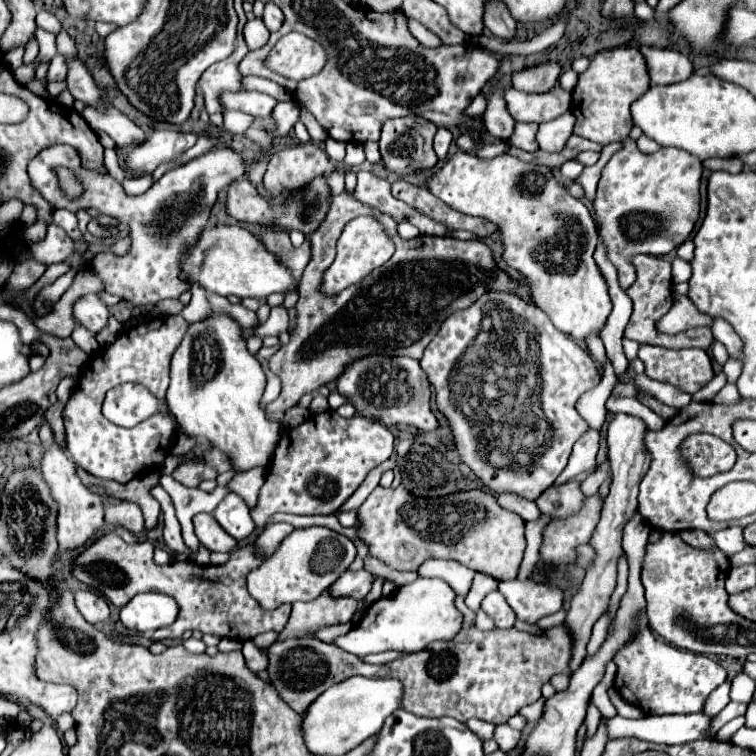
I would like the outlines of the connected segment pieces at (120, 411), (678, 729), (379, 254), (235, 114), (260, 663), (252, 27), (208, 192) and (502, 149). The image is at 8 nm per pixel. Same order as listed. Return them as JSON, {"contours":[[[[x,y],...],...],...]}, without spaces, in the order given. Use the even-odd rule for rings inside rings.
{"contours":[[[[126,383],[106,393],[102,411],[112,423],[120,427],[134,427],[156,411],[166,411],[166,405],[160,403],[154,395],[150,395],[146,387]]],[[[702,713],[692,715],[660,715],[642,719],[624,719],[616,715],[614,719],[604,719],[608,739],[636,737],[650,743],[680,745],[698,739],[716,739],[710,731],[712,717]]],[[[374,217],[352,219],[344,227],[344,231],[338,239],[338,255],[336,255],[334,263],[324,271],[322,295],[338,295],[338,291],[342,291],[344,287],[358,283],[358,279],[364,279],[366,275],[370,275],[370,271],[382,267],[382,263],[386,263],[392,257],[392,253],[394,253],[394,245],[386,237],[386,233],[376,223]]],[[[227,111],[223,114],[223,128],[230,133],[244,133],[250,125],[250,115],[240,111]]],[[[244,641],[242,645],[242,653],[246,657],[246,663],[252,671],[262,671],[268,665],[268,657],[264,653],[264,649],[260,649],[254,641]]],[[[252,19],[244,27],[244,39],[246,39],[246,45],[254,51],[254,49],[260,49],[260,47],[264,47],[268,43],[270,31],[262,23],[262,19]]],[[[54,145],[54,147],[48,147],[48,149],[40,151],[30,161],[28,173],[30,173],[30,179],[32,179],[34,187],[54,207],[70,209],[70,205],[78,203],[78,207],[96,209],[102,215],[116,217],[118,221],[124,221],[124,223],[130,225],[130,235],[132,235],[132,249],[130,249],[130,253],[124,255],[124,257],[116,257],[116,255],[110,255],[110,253],[100,253],[92,261],[92,271],[96,271],[102,277],[104,289],[108,293],[112,293],[112,295],[116,295],[120,299],[132,301],[134,305],[140,305],[140,307],[146,307],[146,305],[152,307],[152,305],[156,305],[162,299],[178,299],[180,293],[188,289],[188,285],[178,279],[178,273],[180,273],[180,253],[186,251],[190,245],[194,245],[198,241],[200,231],[208,223],[208,217],[210,217],[210,211],[212,211],[212,207],[214,207],[216,199],[218,199],[218,193],[222,189],[226,189],[228,183],[236,181],[238,177],[242,177],[246,173],[246,161],[244,161],[244,157],[238,151],[234,151],[230,147],[222,147],[222,149],[216,149],[216,151],[210,151],[210,153],[202,155],[202,157],[196,157],[196,159],[192,159],[192,161],[180,165],[180,167],[170,169],[160,181],[156,181],[144,195],[138,195],[138,197],[126,195],[122,191],[122,185],[114,177],[98,175],[94,171],[84,169],[80,165],[80,155],[70,145]],[[56,167],[66,167],[68,171],[72,171],[78,177],[78,181],[82,183],[82,189],[84,189],[78,199],[66,199],[66,193],[62,191],[62,187],[58,185],[58,179],[56,179]]],[[[492,143],[492,145],[482,145],[482,147],[478,147],[478,157],[496,157],[496,155],[501,155],[508,151],[508,143]]]]}

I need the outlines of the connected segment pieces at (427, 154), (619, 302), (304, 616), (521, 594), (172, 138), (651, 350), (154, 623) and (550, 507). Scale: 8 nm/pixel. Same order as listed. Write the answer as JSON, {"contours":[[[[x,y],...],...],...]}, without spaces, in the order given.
{"contours":[[[[400,117],[400,119],[386,121],[378,141],[380,153],[388,153],[388,155],[382,155],[382,163],[398,177],[404,177],[406,173],[416,173],[422,169],[434,169],[438,163],[438,157],[432,149],[434,133],[436,133],[436,125],[422,117]]],[[[602,245],[596,247],[594,259],[596,259],[596,263],[598,263],[608,287],[610,287],[610,299],[612,299],[612,305],[614,305],[612,313],[606,319],[606,327],[602,329],[600,337],[606,345],[606,355],[612,361],[614,371],[622,373],[628,367],[628,359],[626,359],[624,349],[622,349],[622,337],[624,337],[626,323],[632,315],[632,301],[626,293],[622,293],[622,289],[618,285],[618,279],[616,279],[616,269],[610,261],[606,261],[606,251],[604,251]]],[[[330,591],[320,595],[310,603],[294,603],[292,615],[286,629],[280,633],[280,641],[288,637],[302,637],[310,635],[314,629],[330,623],[348,623],[358,609],[358,601],[350,597],[334,599]]],[[[502,581],[498,591],[506,597],[508,605],[514,609],[516,617],[526,623],[536,623],[538,619],[562,609],[562,591],[558,587],[526,581]]],[[[168,129],[154,131],[126,159],[130,167],[152,173],[160,163],[184,153],[196,141],[198,141],[196,133],[180,133],[180,131],[168,131]]],[[[640,345],[638,359],[644,363],[644,373],[662,383],[670,383],[684,393],[696,393],[712,377],[712,361],[702,349],[672,351],[654,345]]],[[[162,593],[136,595],[120,609],[120,621],[132,631],[156,631],[174,623],[178,615],[178,605],[172,597]]],[[[572,479],[564,485],[544,491],[544,495],[536,499],[536,505],[550,519],[566,519],[570,515],[576,515],[582,509],[584,501],[586,495],[580,491],[580,481]]]]}

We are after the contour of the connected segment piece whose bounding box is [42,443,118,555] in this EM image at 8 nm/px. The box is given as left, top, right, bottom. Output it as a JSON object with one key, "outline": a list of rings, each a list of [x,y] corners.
{"outline":[[[52,443],[42,457],[42,475],[46,479],[46,483],[52,489],[52,497],[58,501],[60,505],[60,513],[58,513],[58,543],[60,543],[60,553],[72,553],[78,555],[88,543],[92,543],[98,535],[98,531],[102,529],[102,503],[118,503],[118,499],[112,497],[100,497],[90,493],[78,473],[76,473],[76,463],[66,455],[66,451],[58,445]]]}

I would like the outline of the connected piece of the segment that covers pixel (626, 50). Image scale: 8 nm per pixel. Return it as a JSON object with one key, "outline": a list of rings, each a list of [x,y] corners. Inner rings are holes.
{"outline":[[[634,45],[616,47],[600,51],[592,57],[588,71],[578,77],[578,85],[572,93],[570,111],[576,115],[574,135],[580,135],[588,141],[610,145],[624,141],[634,127],[630,117],[630,105],[650,89],[650,77],[646,59],[640,55],[640,49]]]}

